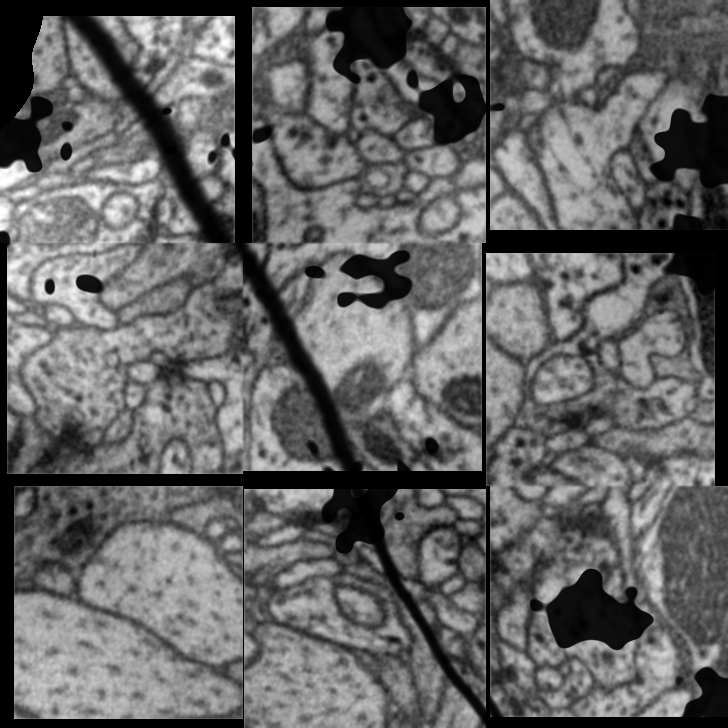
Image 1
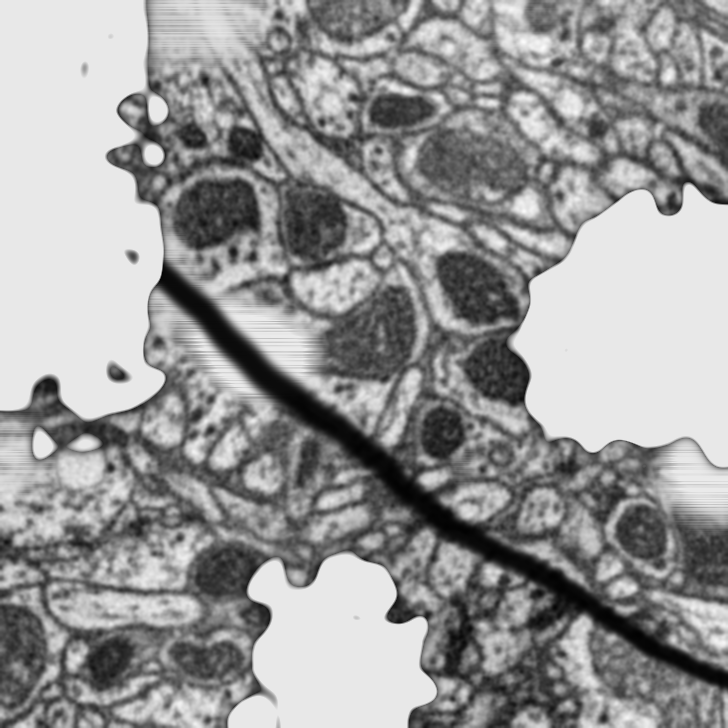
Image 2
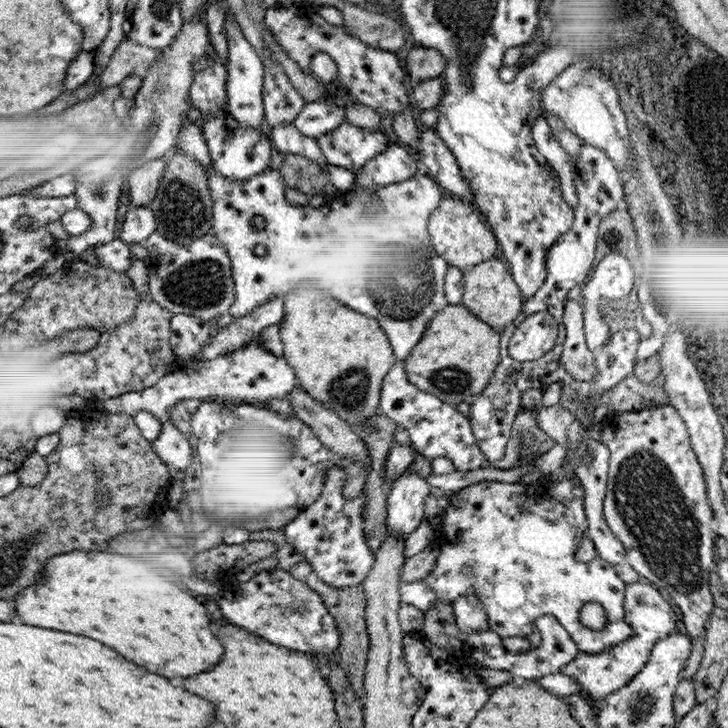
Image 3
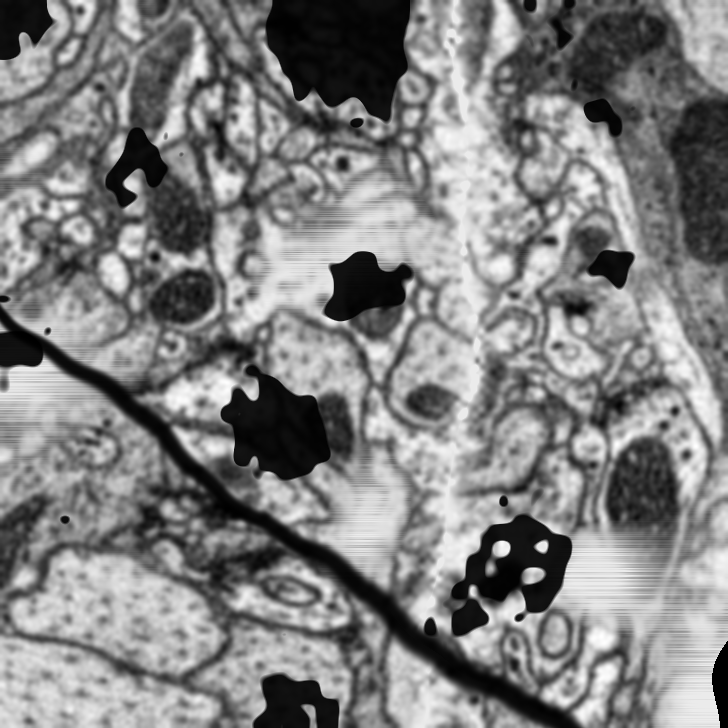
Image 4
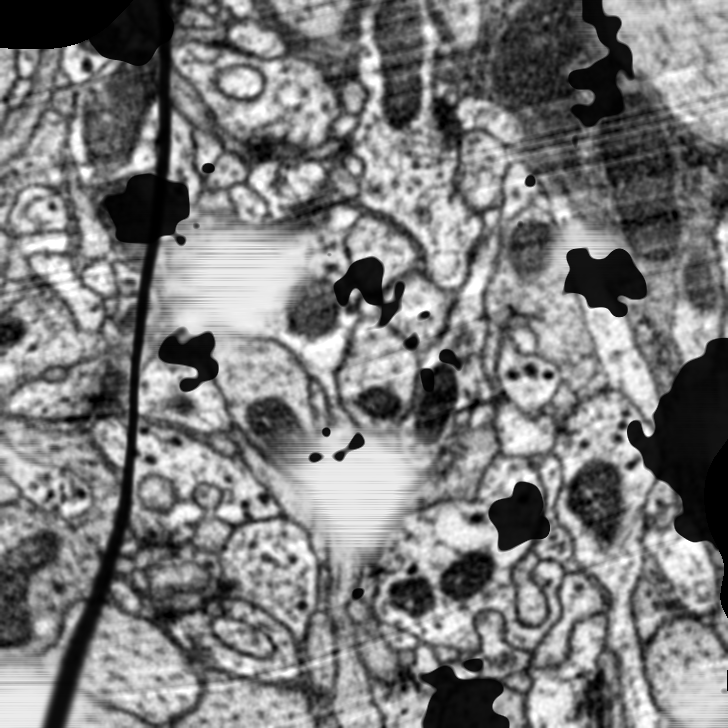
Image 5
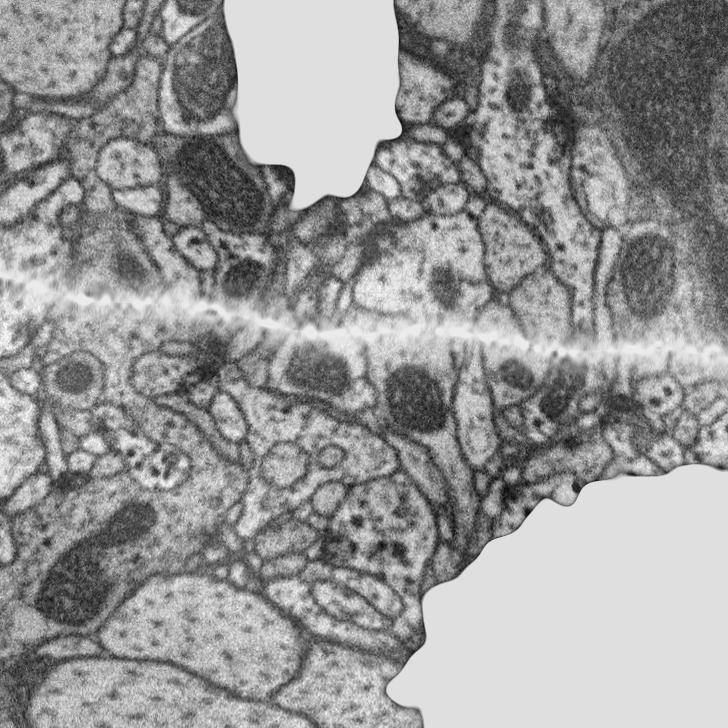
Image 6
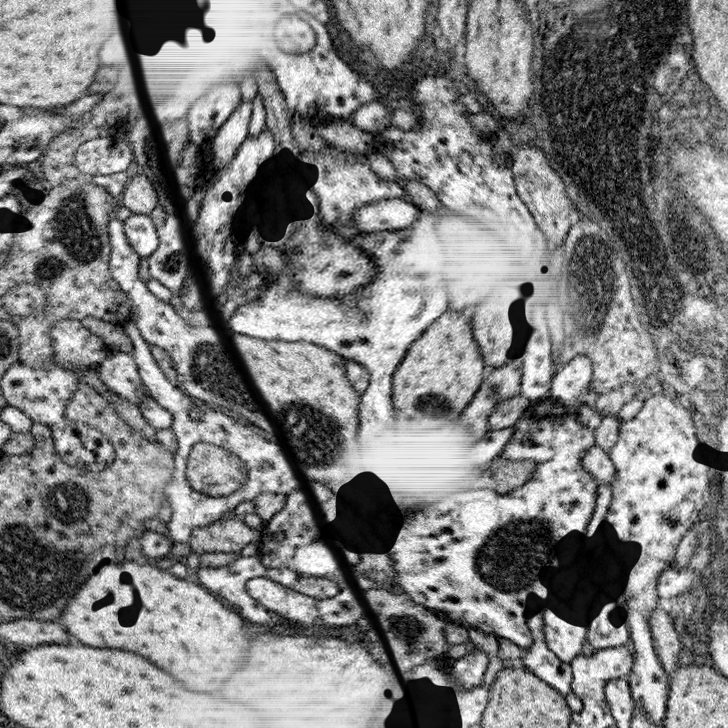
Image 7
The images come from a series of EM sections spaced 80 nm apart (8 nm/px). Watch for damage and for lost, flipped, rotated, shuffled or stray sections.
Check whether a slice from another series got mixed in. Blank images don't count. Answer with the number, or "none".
2

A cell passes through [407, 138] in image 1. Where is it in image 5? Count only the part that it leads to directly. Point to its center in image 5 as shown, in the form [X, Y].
[231, 169]

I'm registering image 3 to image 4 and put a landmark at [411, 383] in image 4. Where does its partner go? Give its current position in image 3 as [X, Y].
[436, 362]

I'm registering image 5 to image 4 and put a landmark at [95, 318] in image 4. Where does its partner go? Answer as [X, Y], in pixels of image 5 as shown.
[69, 338]

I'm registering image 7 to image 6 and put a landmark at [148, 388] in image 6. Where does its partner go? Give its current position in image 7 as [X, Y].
[66, 360]

